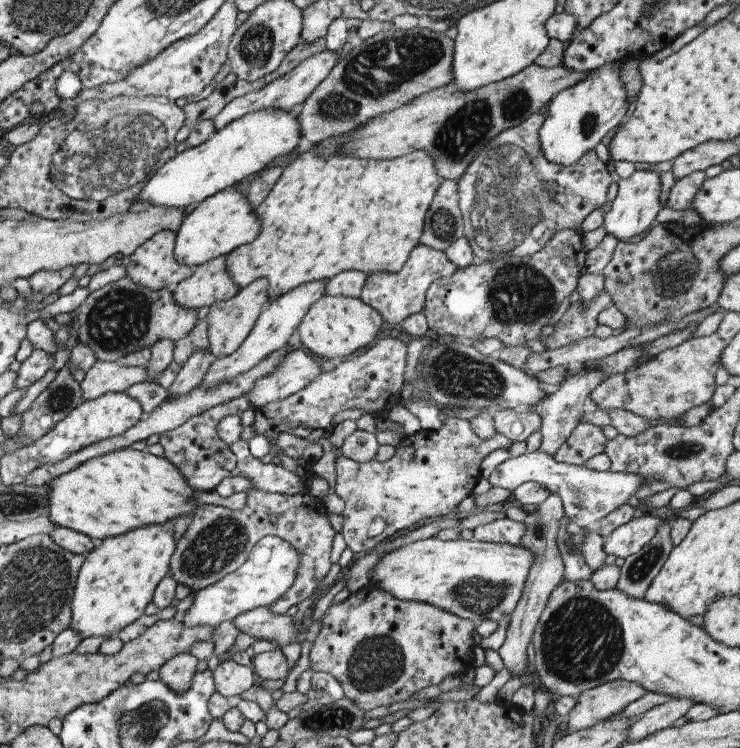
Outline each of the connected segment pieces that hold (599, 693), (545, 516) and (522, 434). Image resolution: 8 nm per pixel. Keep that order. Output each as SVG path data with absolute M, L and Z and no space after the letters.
M624 679L592 687L576 697L576 704L566 719L567 726L572 732L593 727L599 721L610 720L622 712L628 703L645 694L642 685Z
M554 492L543 503L538 505L534 512L524 519L525 535L522 537L520 546L527 548L537 559L533 560L529 568L528 576L523 584L522 594L518 599L516 608L510 616L504 644L497 650L504 666L511 670L512 676L523 675L526 670L526 648L532 641L536 625L544 612L550 593L561 583L564 575L562 557L556 546L556 538L560 528L560 519L564 516L561 496Z
M499 409L492 415L494 428L511 441L526 441L532 432L541 430L542 417L536 411Z

